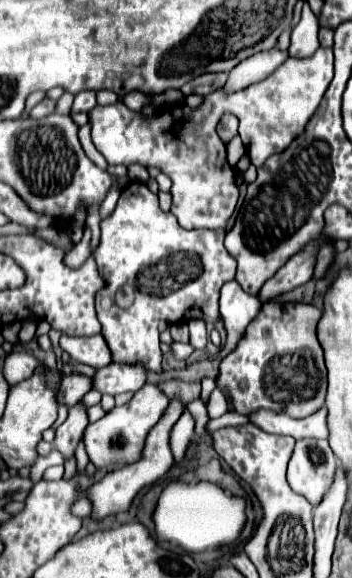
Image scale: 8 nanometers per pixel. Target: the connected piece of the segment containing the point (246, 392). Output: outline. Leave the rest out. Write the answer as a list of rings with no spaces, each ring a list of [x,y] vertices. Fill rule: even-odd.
[[[265,303],[261,313],[249,323],[245,337],[237,347],[221,361],[217,387],[231,397],[233,409],[241,415],[251,415],[259,409],[269,409],[277,413],[287,413],[293,419],[303,419],[319,411],[325,403],[327,391],[327,369],[323,363],[323,349],[317,341],[317,323],[321,319],[321,309],[307,303]]]

